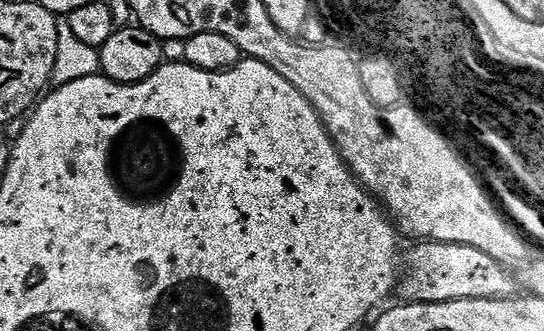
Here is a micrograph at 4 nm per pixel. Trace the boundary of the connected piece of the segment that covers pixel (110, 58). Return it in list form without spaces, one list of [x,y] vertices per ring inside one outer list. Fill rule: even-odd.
[[[66,16],[57,17],[56,23],[58,24],[58,51],[55,56],[55,68],[51,81],[55,87],[84,79],[86,76],[97,73],[99,69],[102,71],[103,77],[109,78],[111,82],[129,84],[141,82],[149,78],[164,62],[161,39],[155,38],[149,30],[143,29],[139,25],[131,24],[124,29],[116,29],[110,36],[110,40],[106,40],[106,44],[98,49],[83,43],[78,36],[74,35]]]

